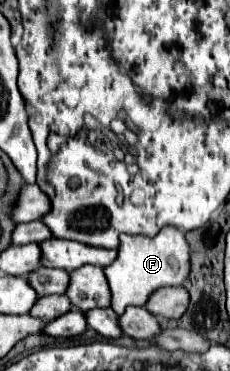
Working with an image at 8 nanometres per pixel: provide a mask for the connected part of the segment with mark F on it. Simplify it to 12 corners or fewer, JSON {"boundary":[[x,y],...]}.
{"boundary":[[175,226],[121,236],[107,266],[111,308],[181,286],[191,250]]}

